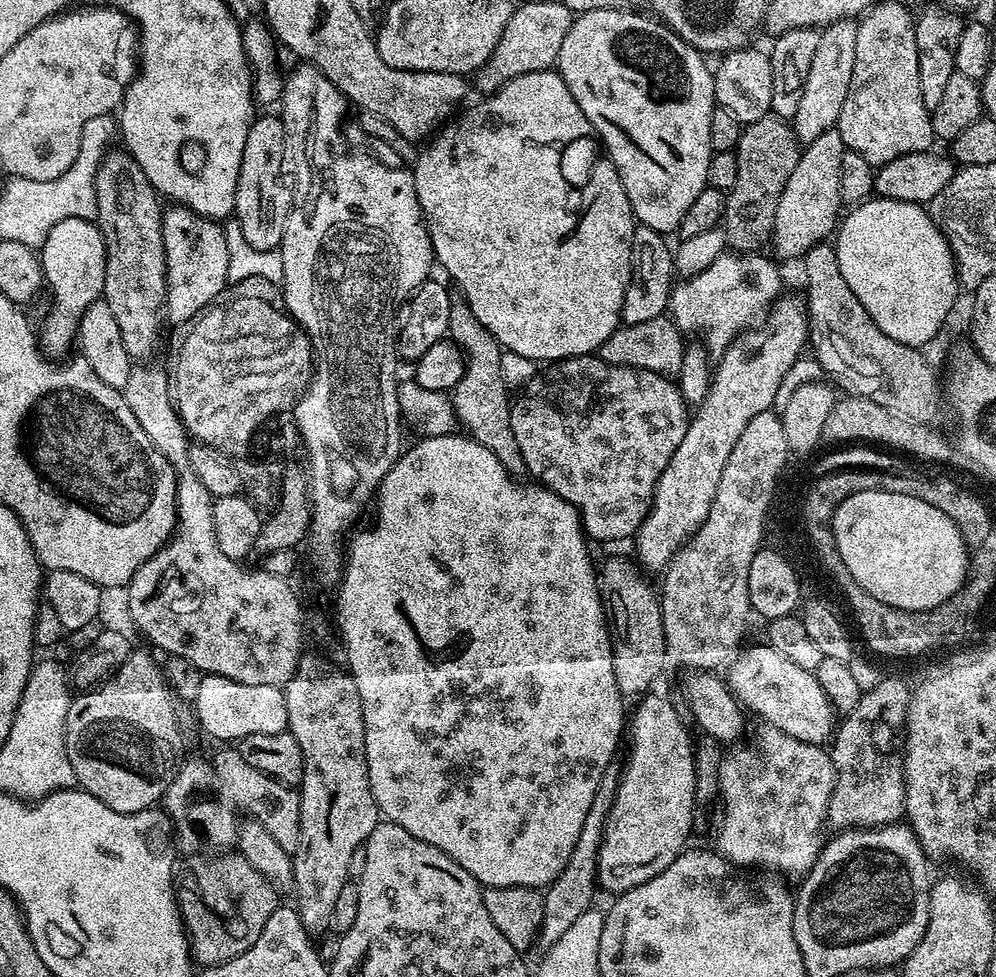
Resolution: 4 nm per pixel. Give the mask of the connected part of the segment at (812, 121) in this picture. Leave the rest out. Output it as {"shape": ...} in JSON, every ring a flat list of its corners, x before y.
{"shape":[[855,19,838,20,820,32,818,46,814,49,814,62,810,62,810,74,806,74,802,102,798,102,798,110,790,121,801,145,810,144,824,131,835,129,836,119,842,114,842,102,846,102,850,90,850,74,854,74,856,25]]}

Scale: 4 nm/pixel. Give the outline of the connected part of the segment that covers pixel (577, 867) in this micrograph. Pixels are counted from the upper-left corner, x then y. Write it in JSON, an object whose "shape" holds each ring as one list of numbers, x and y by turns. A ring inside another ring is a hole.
{"shape":[[616,766,609,767,602,774,598,786,594,790,594,802,590,802,590,810,586,814,586,822,582,822,582,834,578,834,578,842,574,842,574,850,570,850,570,862,554,878,554,882,548,885,544,892,544,909,542,910,542,926,538,937,541,949,547,950,581,914,586,914,593,907,592,899,598,893,598,854,604,841,604,831,610,818,610,810,614,810,614,798,618,798,618,786,620,785,621,769]]}

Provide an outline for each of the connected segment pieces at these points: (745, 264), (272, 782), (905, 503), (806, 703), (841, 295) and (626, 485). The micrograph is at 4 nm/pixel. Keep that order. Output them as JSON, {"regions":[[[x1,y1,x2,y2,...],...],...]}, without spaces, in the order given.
{"regions":[[[725,254,716,259,710,266,706,266,706,270,702,270,698,274,681,279,679,283,673,287,672,299,670,301,670,317,673,323,677,325,682,333,689,334,689,332,693,332,694,335,701,336,701,338,704,339,704,341,702,341,703,347,707,349,707,351,711,353,713,357,719,358,724,355,724,352,729,346,731,346,733,340,737,339,737,337,743,333,740,332,743,330,743,328,750,327,751,324,759,318,760,312,762,316,762,314,767,313,769,309,771,309,774,301,781,295,781,292,780,272,775,268,774,265,771,264,770,261,767,260,766,257,764,257,764,254]],[[224,746,221,752,212,756,212,764,208,760,188,760,181,763,176,779,170,782,162,801,163,811,167,819,174,825,174,836,180,839,180,848,192,854,204,854,212,850,228,850,233,847,238,836,238,820,232,817,232,808,245,812,245,817,257,820,264,829,290,854,296,851,296,841,300,839,300,794,295,787,281,784,272,776,262,774,262,770,254,770,254,766,246,766,246,758,235,747]],[[882,490,850,494,850,498,843,500,832,516,832,532,838,554,858,585,891,608,929,611,951,599,968,576,970,548,958,526,942,510,919,498]],[[746,648,727,665,726,683,729,692,751,715,753,712,761,716,759,719,763,723,774,725,790,738,798,738,807,744,823,745,824,739,828,735,829,739,837,727,838,713,826,690,822,690,816,673,802,670,802,666,790,662,790,658,778,654,778,650,773,648]],[[823,242,818,243,813,248,811,248,805,256,803,257,802,264,804,264,804,276,806,278,806,294,804,293,805,301,805,312,808,315,808,335,809,335,809,345,810,350,812,348,813,357,817,363,821,366,823,373,841,390,843,393,852,396,867,396,873,400,876,400,879,405,884,408,893,409,906,416,923,423,933,423,934,418,937,416,940,406,938,404,938,388,936,386,936,378,934,372,924,356,924,352,921,349,906,346,904,343,896,342,894,338,889,335,884,334,878,324,870,318,870,314,866,313,866,308,862,306,859,299,855,297,854,292,850,290,850,286,846,283,846,278,842,277,842,272,838,267,837,254,835,252,835,247,829,243]],[[596,354,572,356,545,368,545,372,537,371,523,385,521,396,511,401,509,425,525,459,527,475,573,504,585,533,593,541,635,537,652,508,652,495,662,470,666,470,674,450,686,438,690,405,680,393,679,383,650,369,608,364]]]}

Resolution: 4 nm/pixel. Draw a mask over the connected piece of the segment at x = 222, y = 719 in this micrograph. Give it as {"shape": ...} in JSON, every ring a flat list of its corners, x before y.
{"shape":[[202,675,202,686,194,702,200,724,220,742,238,742,250,734,278,734,288,731,286,698,283,687,246,686,221,676]]}

